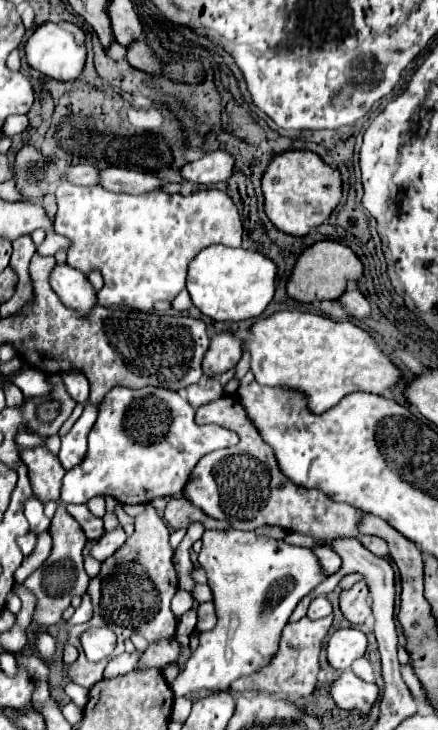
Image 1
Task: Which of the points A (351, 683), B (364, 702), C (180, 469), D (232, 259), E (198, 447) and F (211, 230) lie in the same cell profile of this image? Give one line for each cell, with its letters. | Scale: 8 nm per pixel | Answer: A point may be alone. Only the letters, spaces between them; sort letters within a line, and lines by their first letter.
A B
C E
D
F

